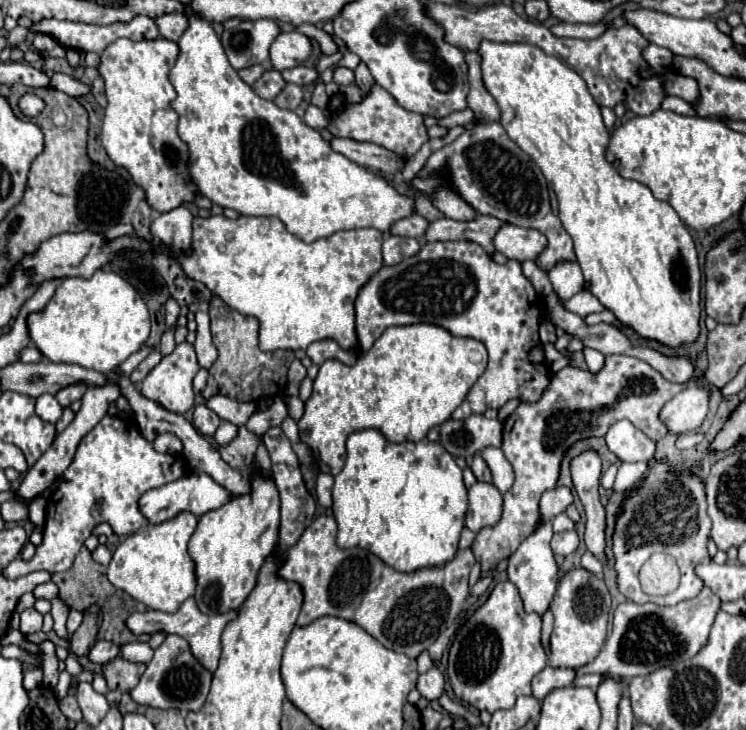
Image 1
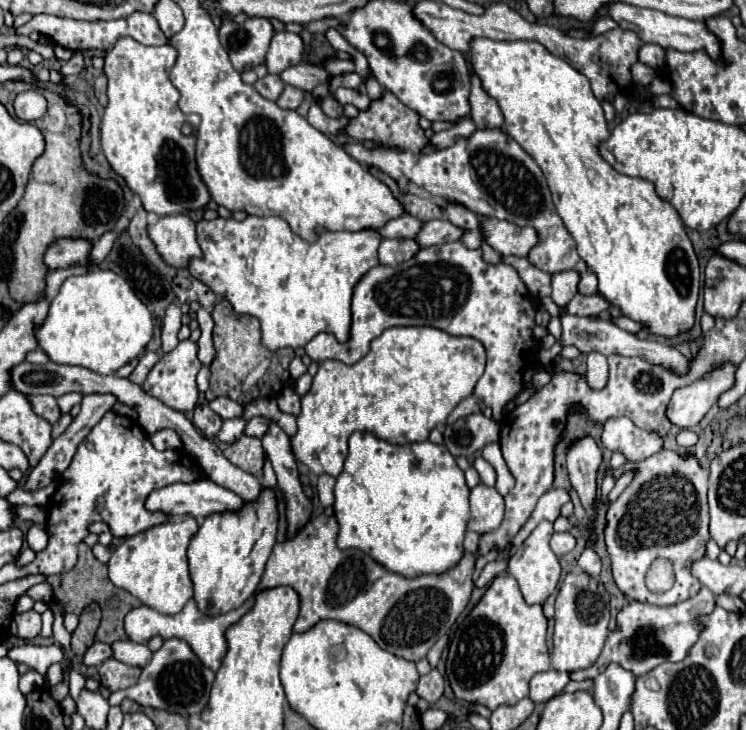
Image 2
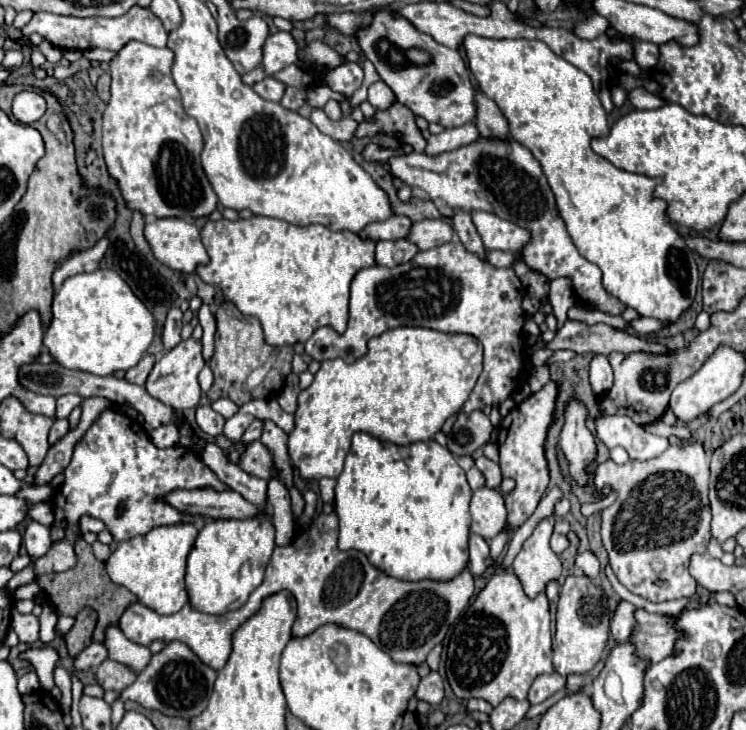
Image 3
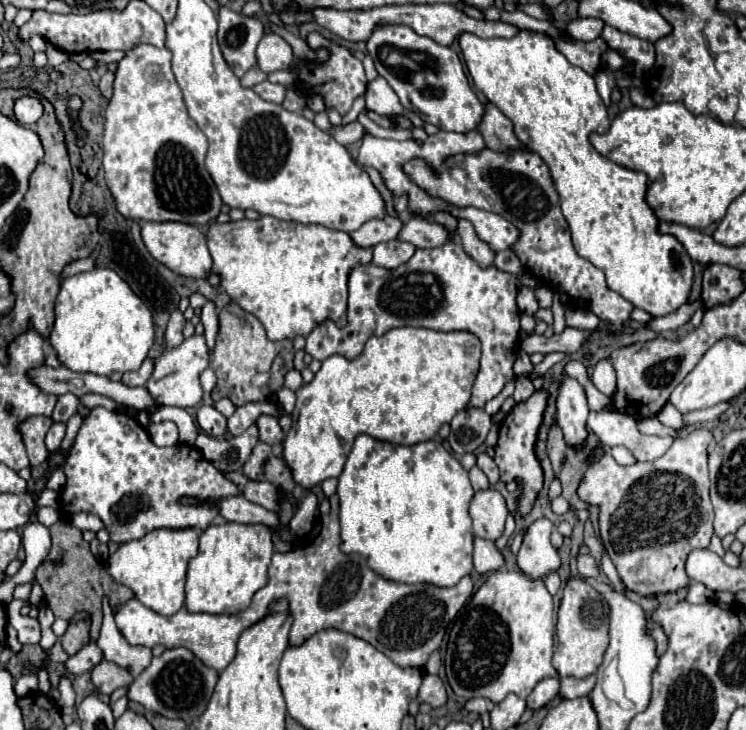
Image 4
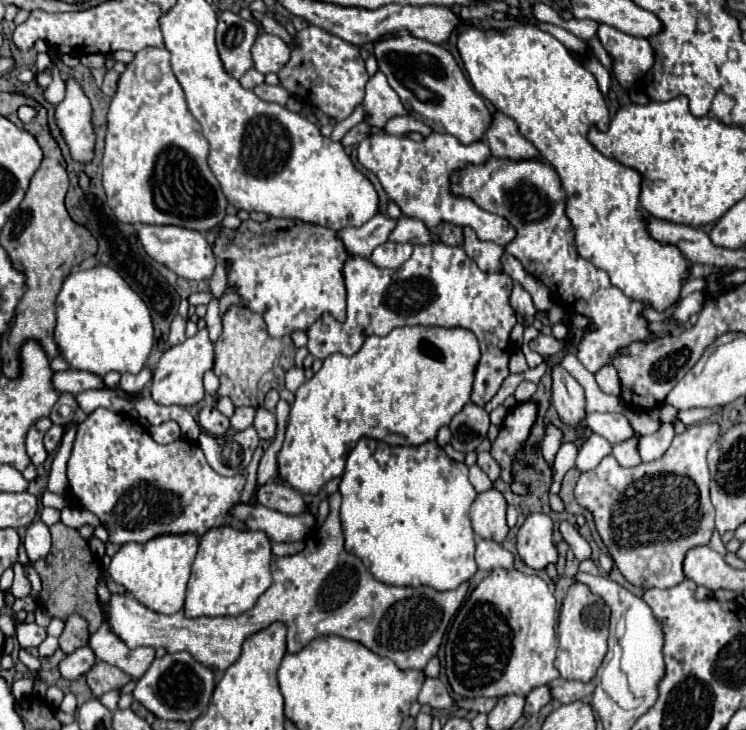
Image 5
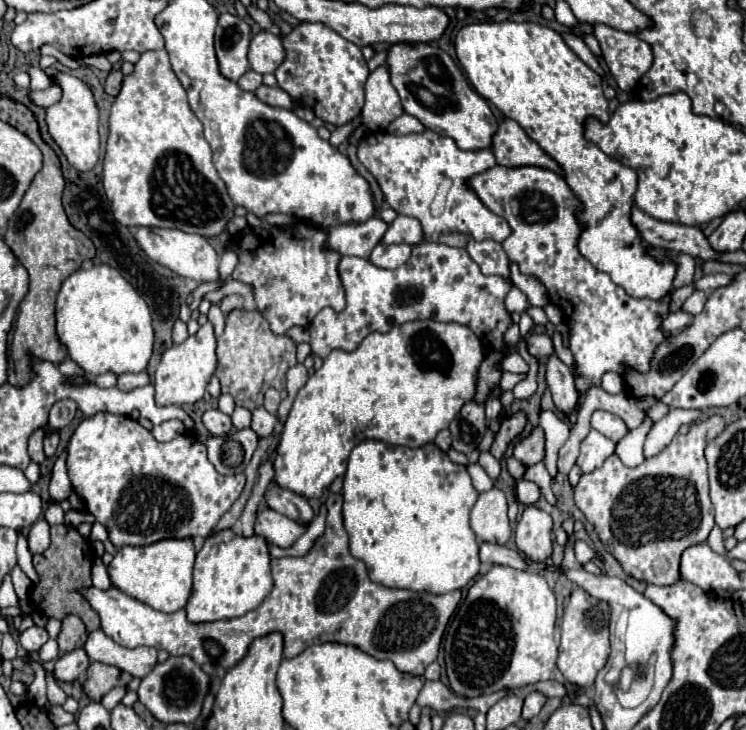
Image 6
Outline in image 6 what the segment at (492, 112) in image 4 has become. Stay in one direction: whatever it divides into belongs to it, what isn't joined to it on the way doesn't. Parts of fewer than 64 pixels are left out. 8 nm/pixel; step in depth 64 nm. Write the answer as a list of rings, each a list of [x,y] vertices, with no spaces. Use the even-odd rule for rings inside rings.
[[[504,118],[492,136],[492,152],[502,166],[542,166],[560,172],[558,164],[510,118]]]

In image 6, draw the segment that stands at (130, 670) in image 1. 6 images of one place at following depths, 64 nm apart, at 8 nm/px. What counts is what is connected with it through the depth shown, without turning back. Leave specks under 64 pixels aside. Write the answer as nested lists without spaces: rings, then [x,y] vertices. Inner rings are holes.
[[[92,662],[84,674],[84,690],[90,696],[90,700],[100,702],[106,692],[110,692],[116,686],[126,686],[130,680],[132,676],[116,666]]]

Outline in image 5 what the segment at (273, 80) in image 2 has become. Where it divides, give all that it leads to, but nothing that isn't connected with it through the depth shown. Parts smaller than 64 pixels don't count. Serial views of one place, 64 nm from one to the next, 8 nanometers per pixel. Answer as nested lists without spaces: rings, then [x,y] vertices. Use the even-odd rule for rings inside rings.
[[[266,82],[260,84],[260,86],[256,86],[254,92],[264,102],[274,102],[274,104],[280,104],[280,106],[284,106],[286,100],[288,100],[288,96],[290,96],[288,90],[284,90],[284,86],[270,86]]]

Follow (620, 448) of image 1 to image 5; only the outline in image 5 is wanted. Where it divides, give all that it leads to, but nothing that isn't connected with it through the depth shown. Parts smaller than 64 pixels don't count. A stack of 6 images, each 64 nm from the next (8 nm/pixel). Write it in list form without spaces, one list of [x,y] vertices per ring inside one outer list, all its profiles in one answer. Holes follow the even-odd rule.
[[[588,414],[586,418],[586,426],[604,436],[610,444],[620,444],[620,442],[626,442],[630,438],[636,436],[634,428],[630,426],[628,418],[624,414]],[[662,424],[660,430],[652,436],[636,436],[638,438],[638,454],[642,462],[650,462],[660,458],[674,438],[674,428],[670,424]]]

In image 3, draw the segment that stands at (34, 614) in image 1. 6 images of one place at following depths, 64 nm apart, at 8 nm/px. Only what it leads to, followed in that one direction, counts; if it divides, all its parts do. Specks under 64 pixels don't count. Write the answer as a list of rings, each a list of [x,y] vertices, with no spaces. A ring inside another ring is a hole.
[[[12,612],[12,630],[16,630],[20,642],[32,644],[38,640],[38,632],[40,632],[40,622],[34,614],[20,614],[20,612]]]

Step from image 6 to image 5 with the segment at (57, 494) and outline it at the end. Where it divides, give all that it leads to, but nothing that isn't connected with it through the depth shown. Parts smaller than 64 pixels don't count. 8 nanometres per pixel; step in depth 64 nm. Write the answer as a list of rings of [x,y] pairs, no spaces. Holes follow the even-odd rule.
[[[70,426],[62,438],[62,444],[58,448],[58,454],[52,462],[52,470],[50,470],[50,480],[48,480],[48,490],[54,494],[64,494],[68,488],[68,480],[66,480],[66,462],[70,458],[70,450],[72,450],[72,442],[76,436],[76,426]]]

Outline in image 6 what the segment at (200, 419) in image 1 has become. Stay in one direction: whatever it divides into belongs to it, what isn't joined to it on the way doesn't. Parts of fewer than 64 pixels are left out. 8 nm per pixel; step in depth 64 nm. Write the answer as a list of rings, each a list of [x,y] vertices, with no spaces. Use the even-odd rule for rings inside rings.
[[[206,410],[204,416],[202,416],[202,422],[206,426],[206,430],[212,434],[212,436],[224,436],[232,430],[232,422],[230,422],[230,416],[226,416],[224,412],[220,410]]]

